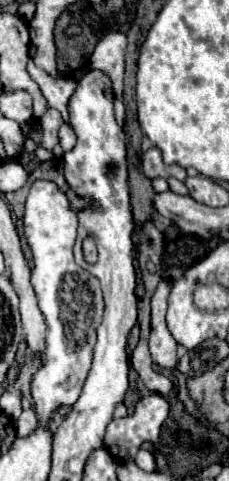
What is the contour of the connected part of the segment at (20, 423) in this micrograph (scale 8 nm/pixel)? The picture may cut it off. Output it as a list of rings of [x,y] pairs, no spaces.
[[[32,408],[22,410],[20,418],[16,420],[16,432],[18,432],[20,436],[28,436],[28,434],[36,428],[36,424],[38,424],[38,420],[36,420],[34,410],[32,410]]]

